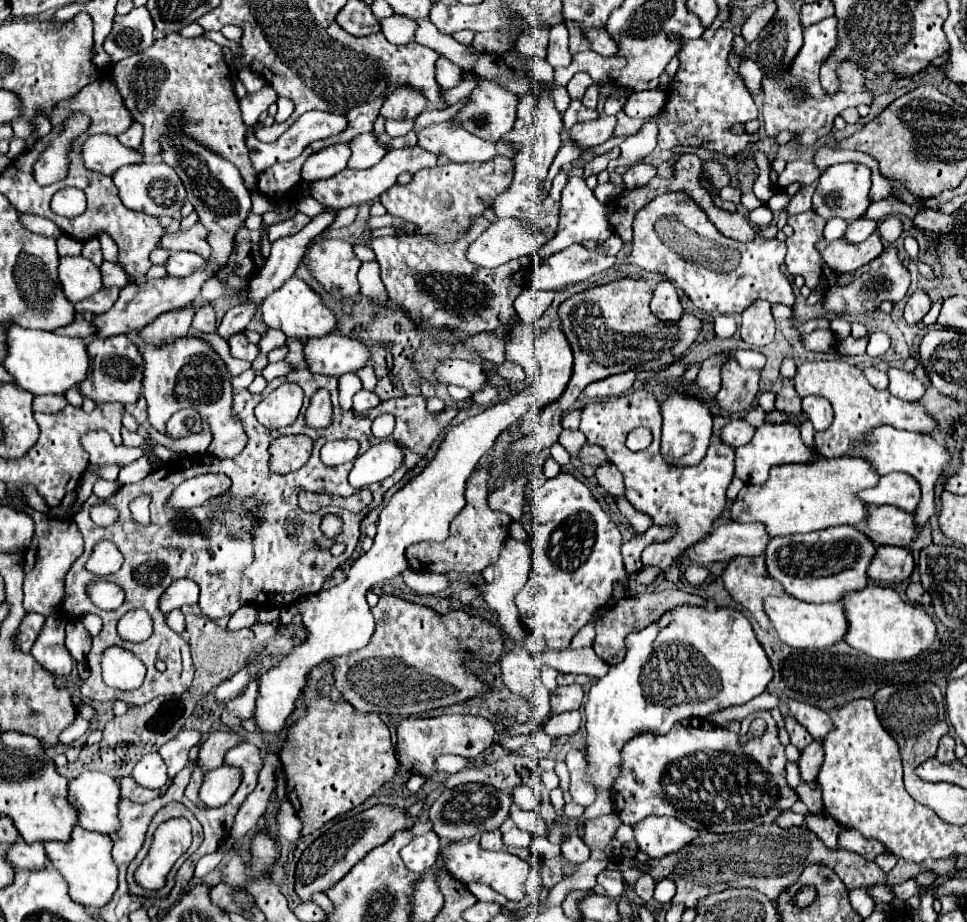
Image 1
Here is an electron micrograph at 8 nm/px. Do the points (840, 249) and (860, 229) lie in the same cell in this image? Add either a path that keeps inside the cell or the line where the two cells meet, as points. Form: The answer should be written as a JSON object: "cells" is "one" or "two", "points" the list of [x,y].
{"cells":"two","points":[[844,237],[849,242],[859,243],[863,242],[863,240],[866,240],[873,232],[877,231]]}

